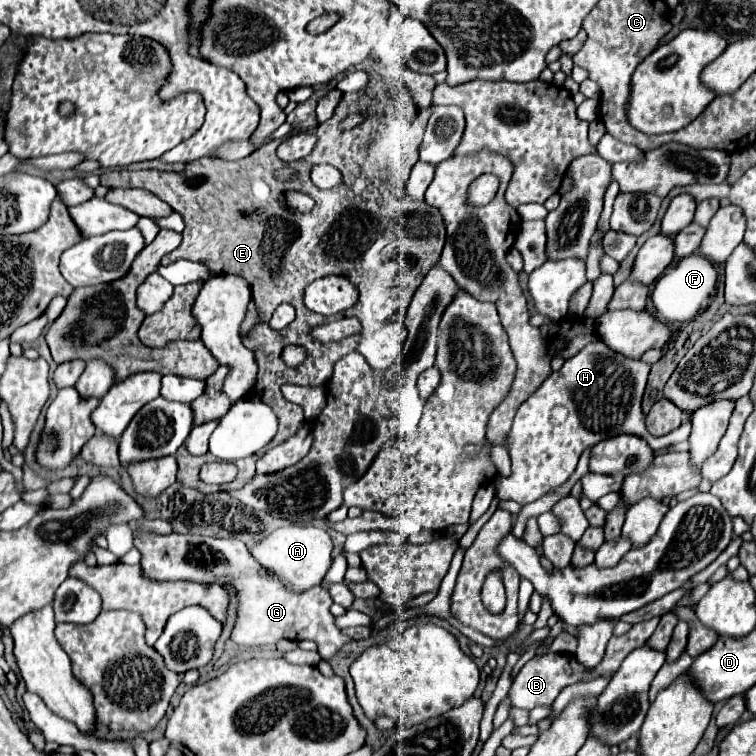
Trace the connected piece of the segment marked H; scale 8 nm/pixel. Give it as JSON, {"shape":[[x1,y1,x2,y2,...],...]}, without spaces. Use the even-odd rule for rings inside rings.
{"shape":[[600,340,586,344,576,356,568,358,558,372,550,372,550,376,542,382,542,386,518,408,518,414,514,416,514,424,504,438,504,446,512,458,512,474,498,484,500,500,516,500,522,506,528,502,540,500,550,490,568,482,568,478,576,470,578,458,584,448,594,446,600,440,606,440,606,438,612,438,612,436,624,434,624,432,646,438,648,444,652,444,652,448,656,452,670,444,686,441,691,432,690,422,683,422,679,428,662,437,648,434,648,430,644,426,644,414,640,410,648,372,650,372,648,364,644,364,640,360,630,360,618,352,612,352],[566,412,568,412,568,418,564,422,560,422,560,416,566,416]]}

